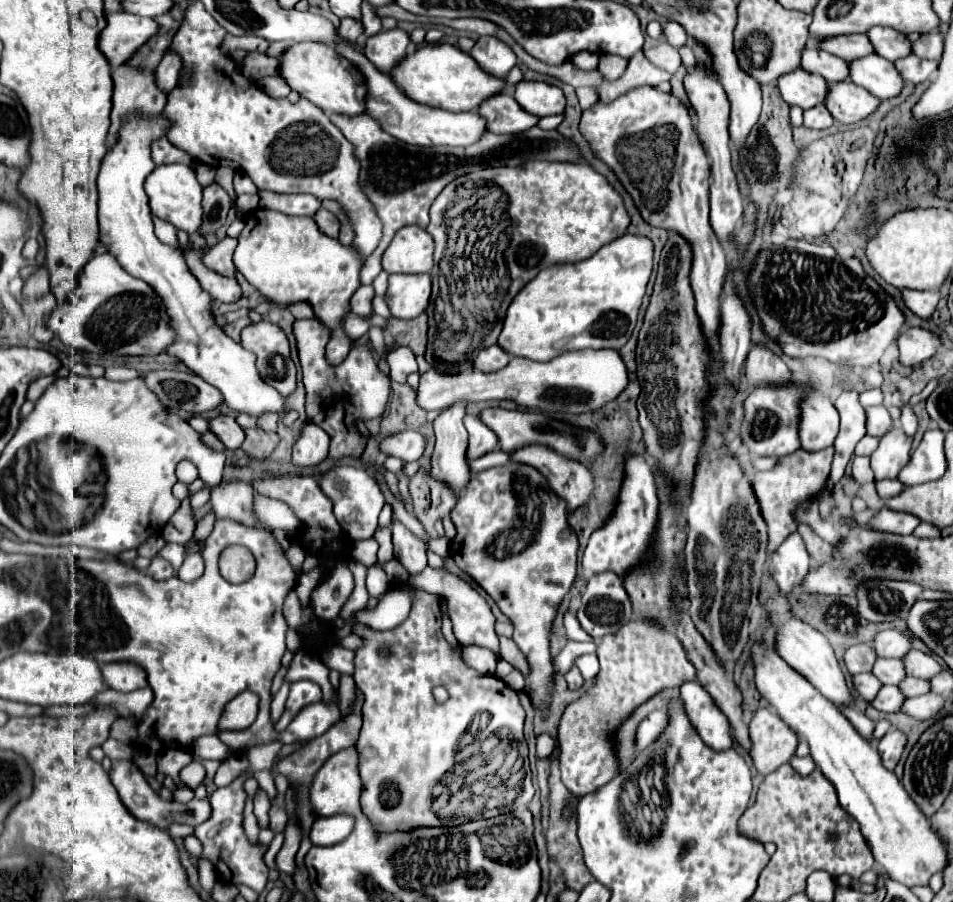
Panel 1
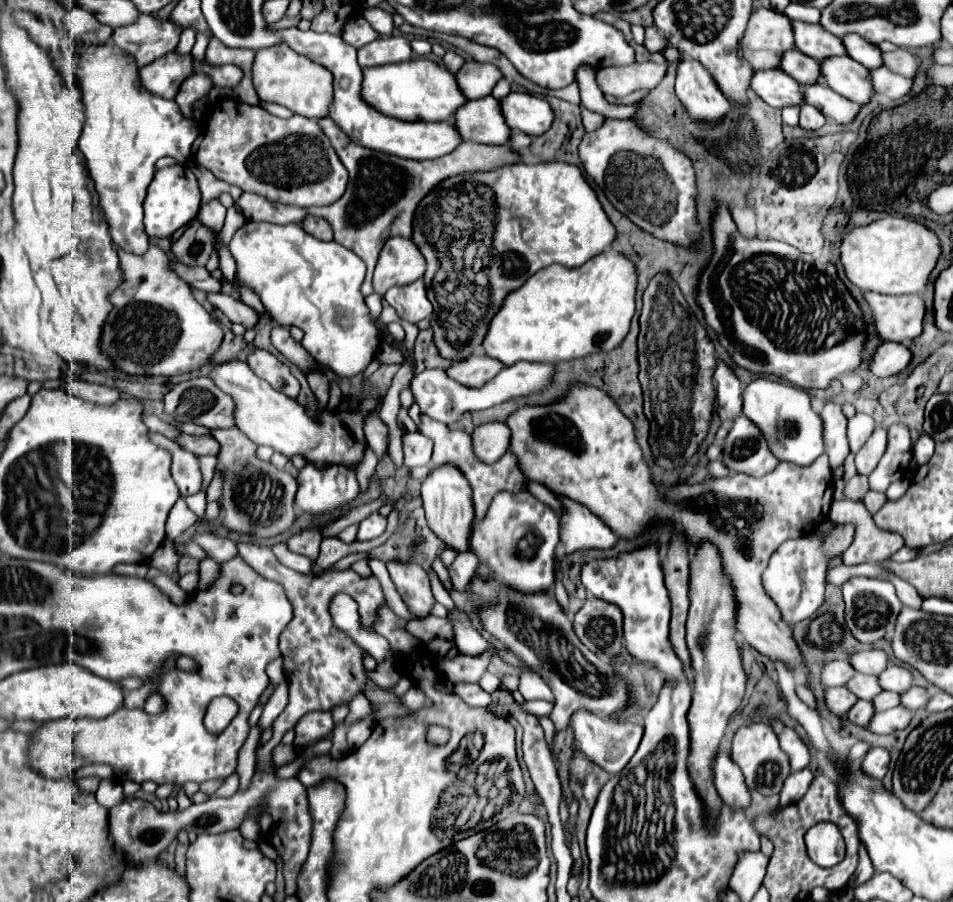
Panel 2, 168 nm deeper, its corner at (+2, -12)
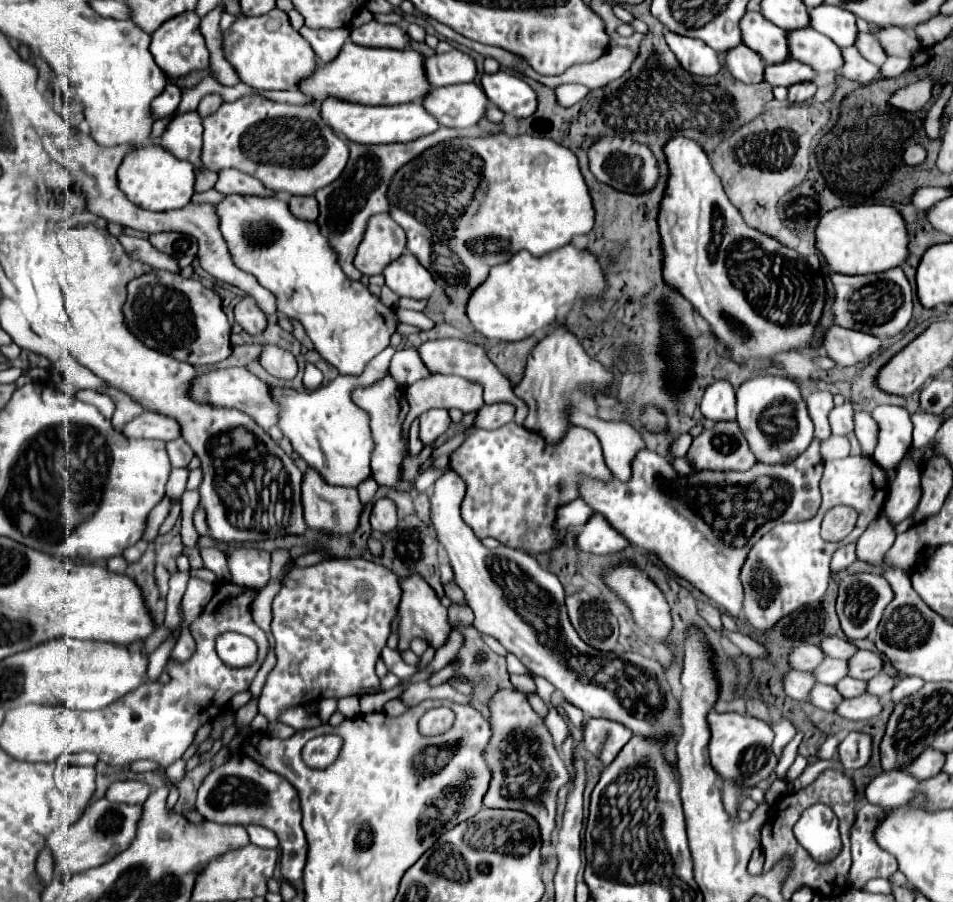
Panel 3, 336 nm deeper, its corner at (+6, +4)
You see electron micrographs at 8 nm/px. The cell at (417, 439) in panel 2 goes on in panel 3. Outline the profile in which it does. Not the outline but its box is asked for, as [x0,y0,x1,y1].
[419,410,451,446]

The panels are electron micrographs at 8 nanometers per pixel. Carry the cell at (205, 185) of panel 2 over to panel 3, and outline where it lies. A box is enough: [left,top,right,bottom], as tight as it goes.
[153,112,203,172]

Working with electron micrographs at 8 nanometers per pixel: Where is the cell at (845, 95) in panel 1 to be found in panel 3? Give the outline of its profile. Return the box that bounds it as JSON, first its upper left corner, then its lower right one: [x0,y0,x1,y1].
[767,60,815,86]

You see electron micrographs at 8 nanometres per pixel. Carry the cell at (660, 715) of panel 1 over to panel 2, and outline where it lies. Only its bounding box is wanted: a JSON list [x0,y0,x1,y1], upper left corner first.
[571,712,643,774]

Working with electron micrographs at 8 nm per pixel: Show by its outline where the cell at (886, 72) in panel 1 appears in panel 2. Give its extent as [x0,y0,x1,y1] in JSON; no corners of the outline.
[819,56,873,104]

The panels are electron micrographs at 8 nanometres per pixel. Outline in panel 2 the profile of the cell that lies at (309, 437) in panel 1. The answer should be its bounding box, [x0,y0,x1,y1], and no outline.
[295,464,359,516]

